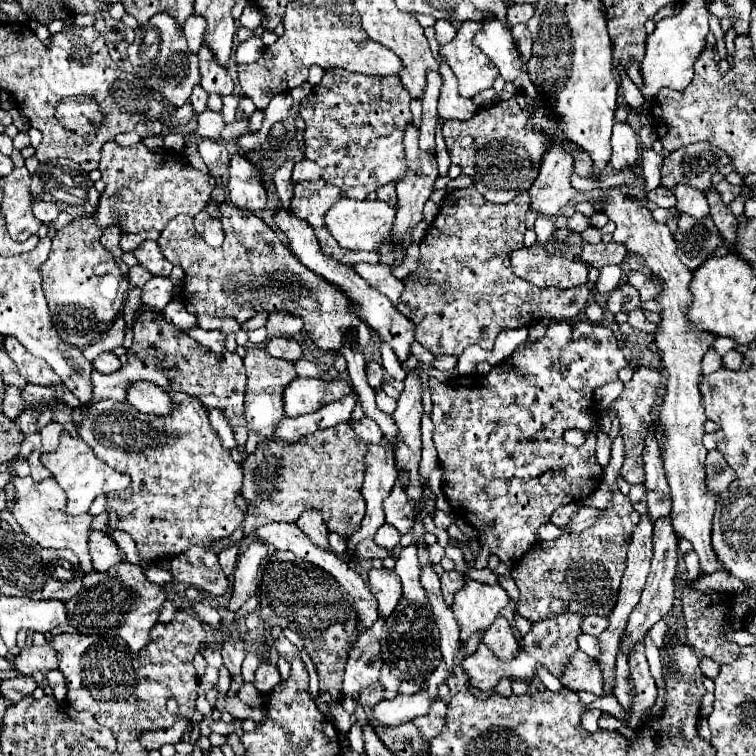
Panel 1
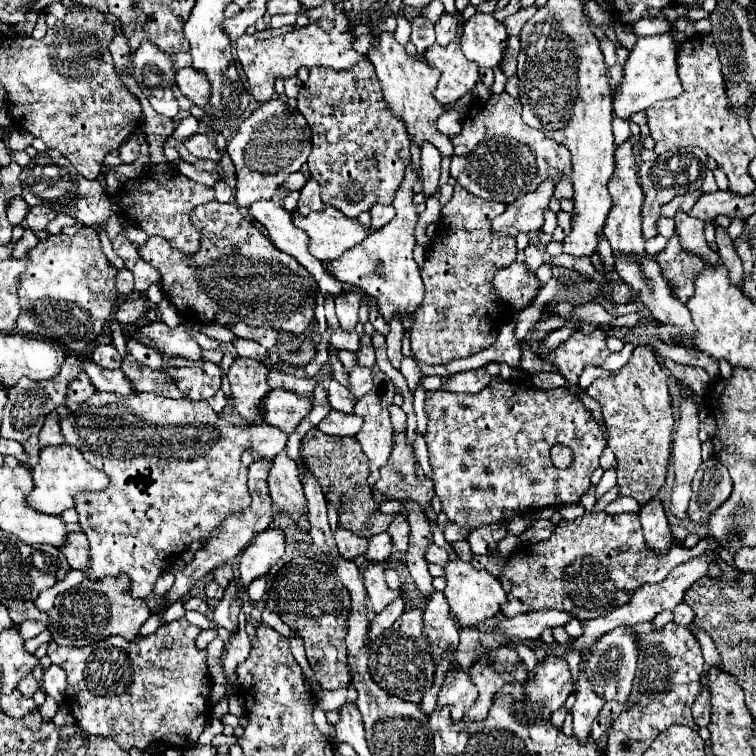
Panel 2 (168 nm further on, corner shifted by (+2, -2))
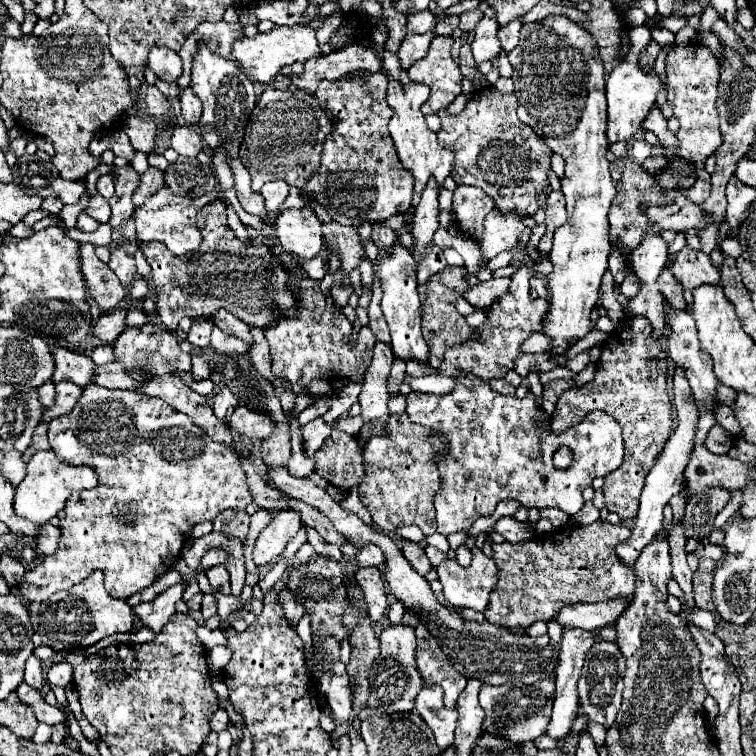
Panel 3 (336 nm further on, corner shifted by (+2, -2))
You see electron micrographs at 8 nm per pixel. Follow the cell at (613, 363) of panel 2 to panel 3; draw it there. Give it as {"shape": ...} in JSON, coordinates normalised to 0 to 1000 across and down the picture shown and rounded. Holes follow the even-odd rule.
{"shape":[[[537,479],[537,495],[540,497],[561,497],[561,495],[577,495],[579,489],[571,484],[556,484],[553,479]]]}

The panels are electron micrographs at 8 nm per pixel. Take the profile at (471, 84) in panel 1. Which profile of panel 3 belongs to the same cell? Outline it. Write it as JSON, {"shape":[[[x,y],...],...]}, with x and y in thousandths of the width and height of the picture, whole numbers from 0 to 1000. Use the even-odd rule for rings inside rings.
{"shape":[[[574,48],[566,74],[548,87],[542,87],[542,108],[556,108],[569,114],[569,130],[558,138],[561,151],[574,151],[590,143],[611,122],[611,95],[598,77],[595,48]]]}

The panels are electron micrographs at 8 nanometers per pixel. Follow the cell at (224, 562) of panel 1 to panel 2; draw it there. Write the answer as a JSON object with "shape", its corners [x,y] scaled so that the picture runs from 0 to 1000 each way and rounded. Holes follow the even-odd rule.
{"shape":[[[291,746],[291,749],[280,757],[280,762],[283,762],[283,767],[286,767],[294,778],[299,778],[299,775],[304,772],[304,767],[310,765],[310,751],[307,751],[304,746]]]}

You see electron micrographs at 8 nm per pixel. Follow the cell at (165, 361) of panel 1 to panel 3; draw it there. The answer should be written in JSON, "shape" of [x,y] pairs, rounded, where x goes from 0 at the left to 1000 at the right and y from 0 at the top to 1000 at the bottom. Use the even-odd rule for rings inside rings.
{"shape":[[[95,505],[74,508],[74,532],[71,532],[69,540],[58,540],[56,558],[66,558],[74,550],[95,545],[95,540],[103,532],[106,521],[108,521],[108,513],[101,513],[101,508],[95,508]]]}

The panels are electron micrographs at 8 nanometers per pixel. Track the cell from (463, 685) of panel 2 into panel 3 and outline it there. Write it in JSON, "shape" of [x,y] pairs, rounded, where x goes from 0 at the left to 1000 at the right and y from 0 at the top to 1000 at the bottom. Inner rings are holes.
{"shape":[[[561,907],[550,921],[550,942],[577,974],[579,995],[590,995],[601,984],[601,963],[606,952],[603,939],[590,939],[585,929],[585,910]]]}

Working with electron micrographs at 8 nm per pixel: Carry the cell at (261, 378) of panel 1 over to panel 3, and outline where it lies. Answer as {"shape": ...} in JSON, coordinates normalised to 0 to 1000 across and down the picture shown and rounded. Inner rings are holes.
{"shape":[[[294,513],[294,516],[288,516],[288,519],[283,521],[280,542],[283,542],[283,548],[286,548],[291,556],[296,556],[302,540],[312,540],[312,537],[315,537],[315,526],[312,526],[302,513]]]}

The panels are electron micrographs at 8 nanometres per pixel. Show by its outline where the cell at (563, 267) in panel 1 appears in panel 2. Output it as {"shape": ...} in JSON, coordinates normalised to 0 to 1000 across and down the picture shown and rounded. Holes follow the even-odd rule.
{"shape":[[[680,347],[672,354],[661,354],[651,376],[661,386],[661,394],[683,410],[698,407],[717,381],[709,362],[698,360],[698,352],[693,347]]]}

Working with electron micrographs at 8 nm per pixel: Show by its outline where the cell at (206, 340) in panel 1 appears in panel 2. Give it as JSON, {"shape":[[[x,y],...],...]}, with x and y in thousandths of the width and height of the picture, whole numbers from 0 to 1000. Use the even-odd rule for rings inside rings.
{"shape":[[[204,423],[193,431],[188,431],[185,437],[180,437],[177,444],[183,450],[190,447],[193,452],[201,450],[204,458],[222,471],[246,471],[251,476],[267,476],[267,460],[249,439],[243,423],[233,434],[225,434],[217,426]]]}

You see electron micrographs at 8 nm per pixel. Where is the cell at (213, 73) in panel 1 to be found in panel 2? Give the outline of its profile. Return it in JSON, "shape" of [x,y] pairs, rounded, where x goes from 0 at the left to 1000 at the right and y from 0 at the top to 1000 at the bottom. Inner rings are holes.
{"shape":[[[251,87],[241,90],[233,98],[233,111],[262,143],[270,143],[275,138],[275,127],[280,124],[280,116],[278,116],[275,101],[270,101],[270,95],[259,95]]]}

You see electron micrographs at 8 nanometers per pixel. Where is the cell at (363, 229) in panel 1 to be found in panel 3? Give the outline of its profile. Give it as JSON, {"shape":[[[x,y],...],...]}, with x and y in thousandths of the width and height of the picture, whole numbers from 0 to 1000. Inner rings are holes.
{"shape":[[[410,275],[376,278],[354,296],[362,299],[357,315],[362,315],[378,333],[402,344],[415,341],[423,333],[423,291]]]}

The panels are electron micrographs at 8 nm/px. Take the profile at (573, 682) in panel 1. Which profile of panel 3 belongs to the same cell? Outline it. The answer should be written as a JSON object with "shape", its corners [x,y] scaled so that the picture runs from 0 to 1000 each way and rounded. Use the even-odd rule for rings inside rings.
{"shape":[[[728,897],[714,899],[704,907],[696,905],[667,905],[667,907],[648,907],[638,905],[635,910],[635,934],[640,939],[640,958],[638,968],[669,976],[680,984],[704,981],[722,968],[728,944],[730,944],[730,926],[733,926],[733,902]]]}

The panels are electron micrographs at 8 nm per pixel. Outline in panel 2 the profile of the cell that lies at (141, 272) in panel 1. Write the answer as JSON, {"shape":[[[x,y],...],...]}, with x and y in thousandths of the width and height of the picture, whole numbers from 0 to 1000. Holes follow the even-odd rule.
{"shape":[[[167,354],[159,357],[153,373],[156,373],[153,381],[156,381],[159,389],[175,389],[177,386],[177,365],[175,365],[172,357],[167,357]]]}

